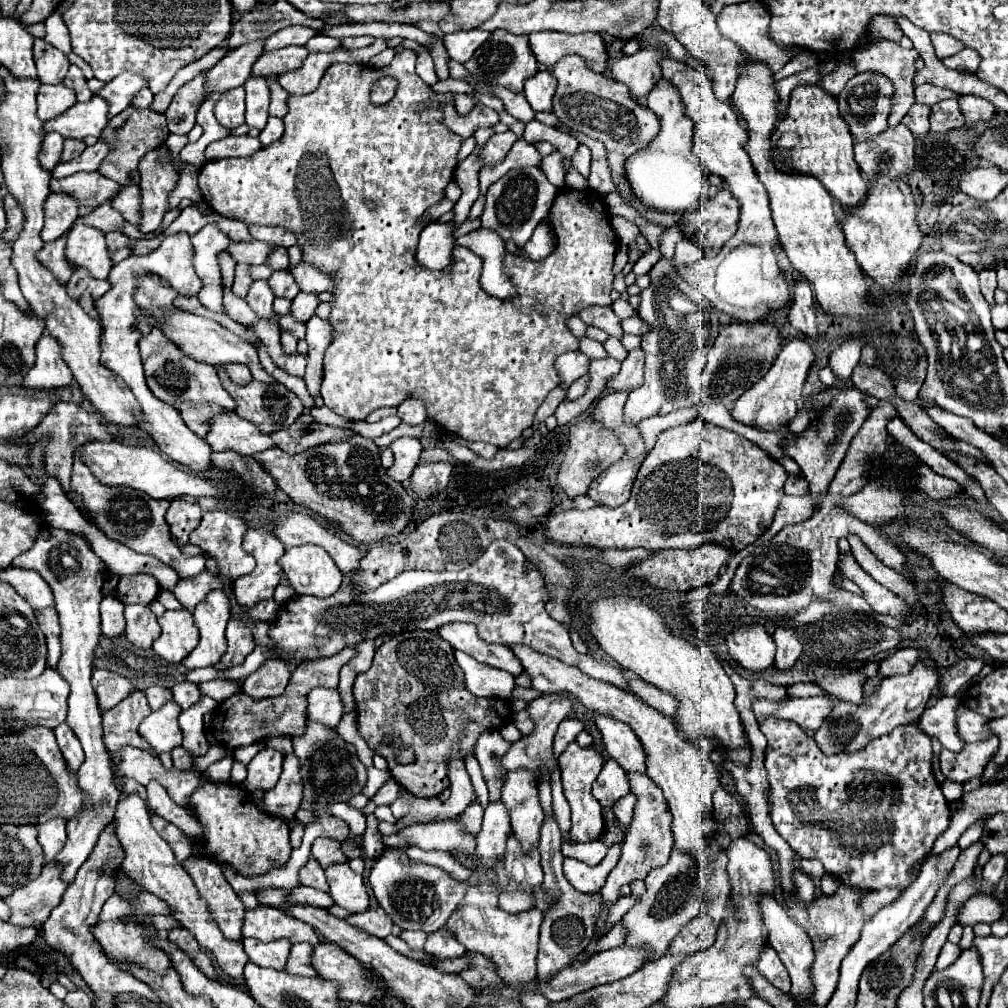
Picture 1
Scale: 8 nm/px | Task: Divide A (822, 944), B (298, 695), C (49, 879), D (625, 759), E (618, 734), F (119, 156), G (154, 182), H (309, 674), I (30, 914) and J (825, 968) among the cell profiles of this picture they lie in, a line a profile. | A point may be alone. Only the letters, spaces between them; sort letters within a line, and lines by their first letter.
A J
B H
C I
D E
F
G

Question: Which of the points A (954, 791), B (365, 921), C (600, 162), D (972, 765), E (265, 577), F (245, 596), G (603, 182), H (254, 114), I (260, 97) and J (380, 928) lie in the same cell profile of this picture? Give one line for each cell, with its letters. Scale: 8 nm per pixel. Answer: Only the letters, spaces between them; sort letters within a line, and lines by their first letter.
A
B J
C G
D
E F
H I

